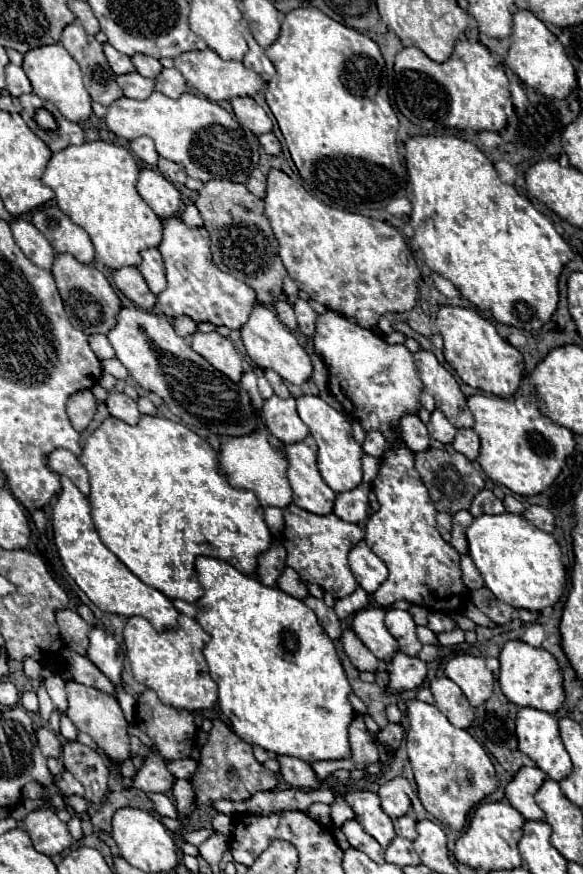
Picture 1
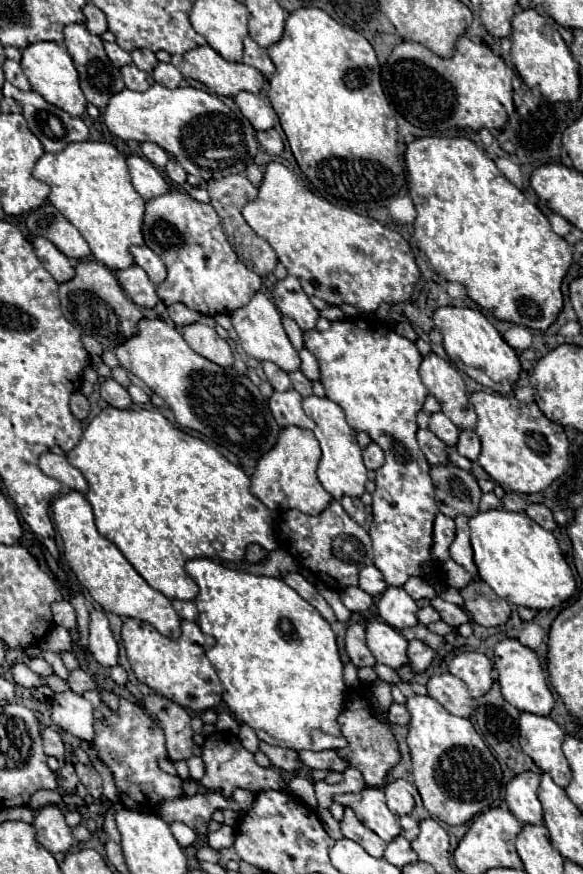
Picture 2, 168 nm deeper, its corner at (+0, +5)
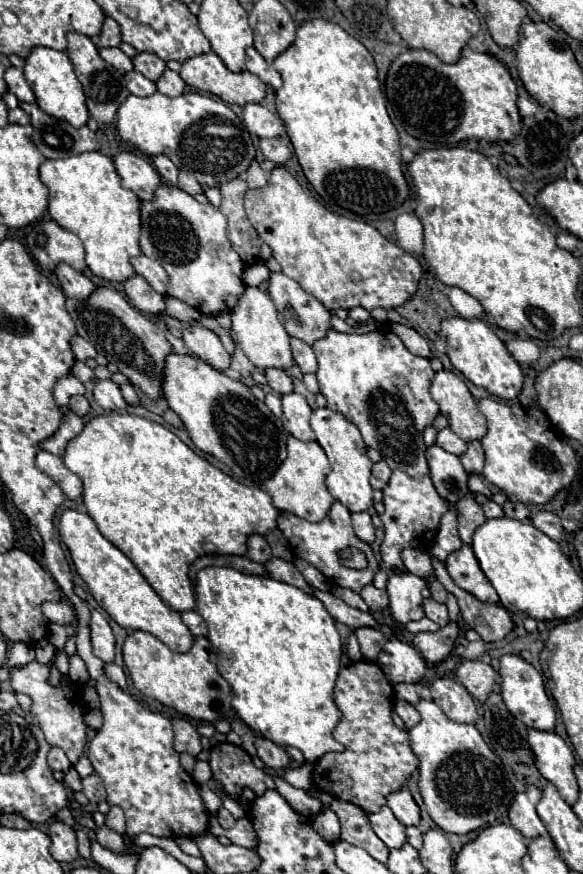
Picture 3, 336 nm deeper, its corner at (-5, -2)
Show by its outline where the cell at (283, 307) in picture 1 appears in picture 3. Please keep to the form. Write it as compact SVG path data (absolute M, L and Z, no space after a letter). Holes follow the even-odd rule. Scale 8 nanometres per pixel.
M290 338L290 346L292 346L292 358L298 364L300 372L302 374L310 374L310 372L314 374L318 370L318 364L316 364L316 356L314 356L312 348L306 342L300 342L296 338Z

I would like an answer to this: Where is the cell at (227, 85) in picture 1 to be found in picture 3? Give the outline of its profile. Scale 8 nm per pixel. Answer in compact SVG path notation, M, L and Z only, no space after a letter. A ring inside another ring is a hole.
M208 52L208 54L200 54L200 56L194 56L190 60L186 60L182 64L182 70L180 70L180 76L186 84L202 90L202 92L210 92L210 94L216 94L218 98L222 98L224 102L228 104L250 104L250 102L262 102L264 100L264 94L266 94L266 84L254 76L252 72L244 70L244 72L230 72L224 62L214 54L214 52Z

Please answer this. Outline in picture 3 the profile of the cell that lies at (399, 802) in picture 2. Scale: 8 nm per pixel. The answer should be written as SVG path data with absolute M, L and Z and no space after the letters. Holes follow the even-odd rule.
M402 788L388 796L388 808L404 826L418 826L420 824L420 808L414 802L408 788Z

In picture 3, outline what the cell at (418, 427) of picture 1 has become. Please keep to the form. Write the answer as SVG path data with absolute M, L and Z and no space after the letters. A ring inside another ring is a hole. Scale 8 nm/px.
M430 446L426 450L426 460L430 466L430 478L436 486L436 492L448 506L456 506L468 490L468 472L462 468L460 458L442 450L440 446Z

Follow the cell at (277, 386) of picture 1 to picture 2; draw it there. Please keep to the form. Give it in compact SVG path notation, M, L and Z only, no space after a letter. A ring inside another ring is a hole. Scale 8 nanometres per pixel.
M263 361L263 371L265 371L267 381L273 385L275 391L289 391L289 389L291 389L289 375L287 375L283 369L279 369L275 363Z

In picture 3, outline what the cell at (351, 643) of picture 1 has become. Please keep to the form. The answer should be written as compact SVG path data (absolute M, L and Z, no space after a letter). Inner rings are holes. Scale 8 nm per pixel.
M362 626L362 628L356 628L354 630L356 638L358 638L358 644L360 644L360 650L362 650L362 656L366 660L376 660L384 642L388 642L388 638L376 630L376 628L370 628L370 626Z

